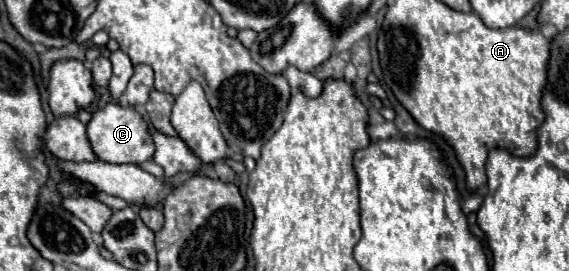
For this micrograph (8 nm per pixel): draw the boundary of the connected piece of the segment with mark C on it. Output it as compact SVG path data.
M110 103L104 109L96 109L86 125L86 137L96 159L104 163L144 163L152 159L152 139L148 139L148 121L132 107L120 107Z

